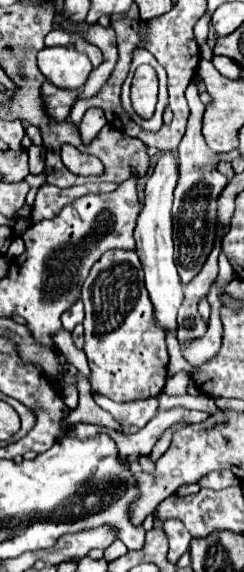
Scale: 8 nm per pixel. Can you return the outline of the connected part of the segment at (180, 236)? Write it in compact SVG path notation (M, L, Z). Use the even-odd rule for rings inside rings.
M196 79L186 89L186 99L190 105L190 117L188 117L188 129L178 145L178 161L180 161L180 179L174 189L174 251L176 251L176 265L178 275L182 283L190 283L202 269L206 257L212 251L214 237L216 237L216 199L226 187L226 177L216 171L218 155L208 149L204 137L202 137L202 115L204 115L204 103L198 95ZM196 179L196 181L194 181ZM208 237L210 237L210 249L208 249Z

